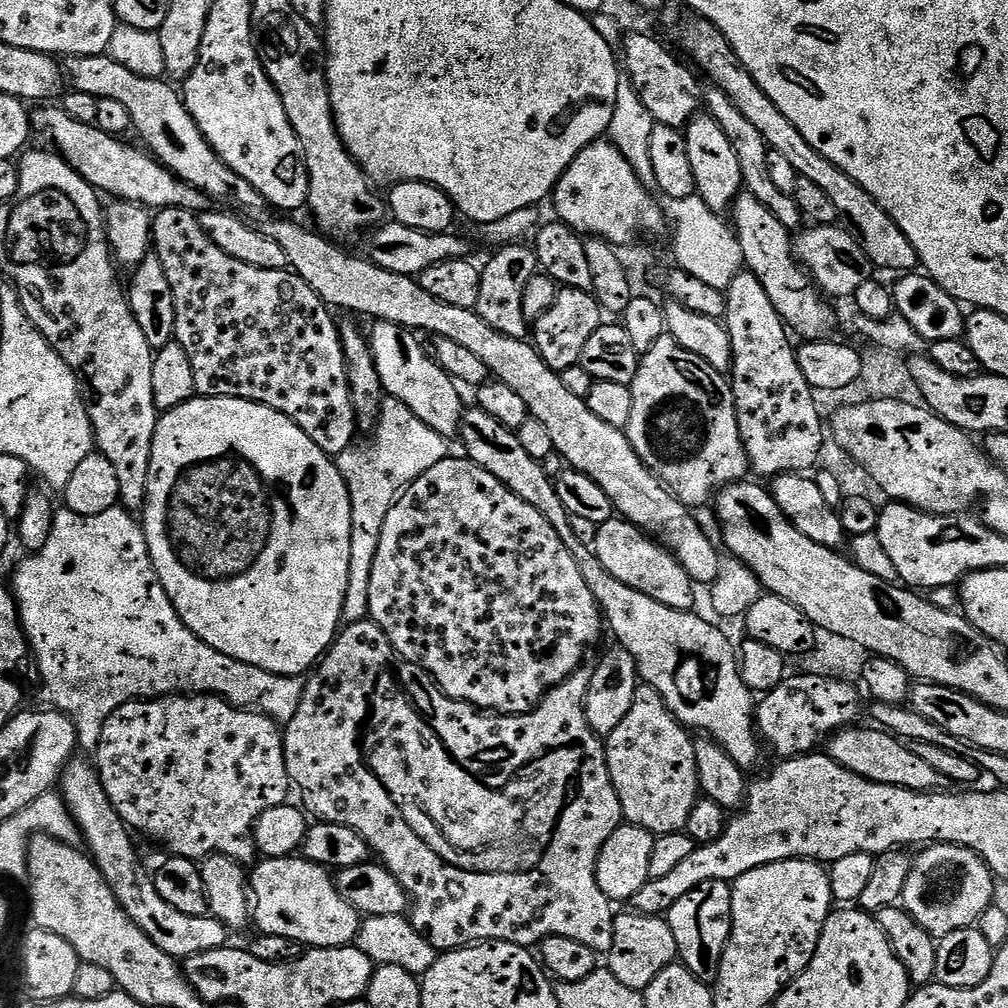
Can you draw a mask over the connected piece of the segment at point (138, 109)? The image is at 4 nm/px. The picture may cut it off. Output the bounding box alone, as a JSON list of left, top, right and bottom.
[66,54,266,209]

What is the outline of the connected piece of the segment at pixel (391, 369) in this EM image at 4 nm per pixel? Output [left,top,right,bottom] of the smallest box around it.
[370,320,466,438]

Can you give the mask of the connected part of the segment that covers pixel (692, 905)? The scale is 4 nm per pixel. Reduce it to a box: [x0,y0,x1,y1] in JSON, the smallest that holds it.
[666,880,732,986]

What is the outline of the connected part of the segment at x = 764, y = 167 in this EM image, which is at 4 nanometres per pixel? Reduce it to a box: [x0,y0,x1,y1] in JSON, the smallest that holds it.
[702,86,802,230]

